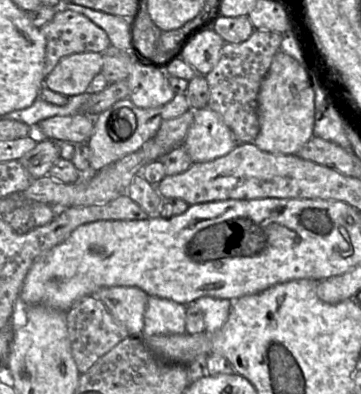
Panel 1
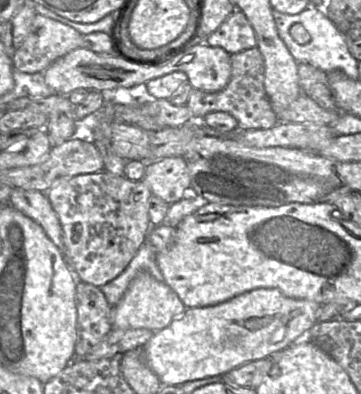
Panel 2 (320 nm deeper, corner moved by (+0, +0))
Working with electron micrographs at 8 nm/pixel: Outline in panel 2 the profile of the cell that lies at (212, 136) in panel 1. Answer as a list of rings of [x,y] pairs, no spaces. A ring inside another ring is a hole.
[[[166,157],[147,162],[142,179],[152,195],[169,205],[181,200],[185,189],[190,187],[190,175],[184,157]]]

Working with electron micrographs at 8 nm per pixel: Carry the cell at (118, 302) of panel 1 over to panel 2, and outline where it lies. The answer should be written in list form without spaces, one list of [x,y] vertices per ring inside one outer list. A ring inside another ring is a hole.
[[[13,188],[8,203],[41,225],[51,241],[62,251],[62,227],[46,193],[37,190]]]

